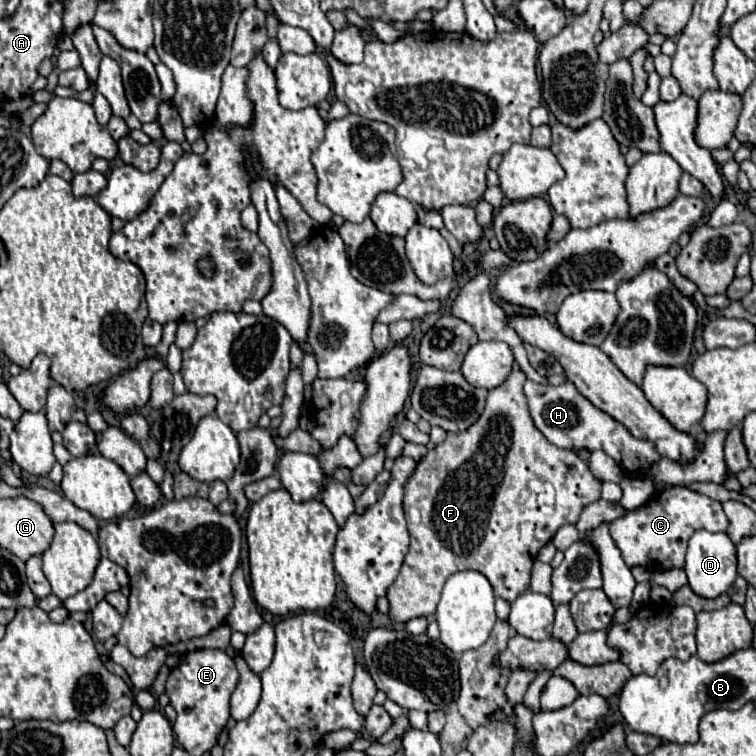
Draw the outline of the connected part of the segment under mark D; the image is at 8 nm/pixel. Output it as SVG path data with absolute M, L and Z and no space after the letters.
M696 531L688 541L686 551L686 575L688 585L696 595L702 595L706 599L716 599L718 595L726 593L728 587L736 579L736 547L730 543L730 537L726 533L710 533L710 531Z

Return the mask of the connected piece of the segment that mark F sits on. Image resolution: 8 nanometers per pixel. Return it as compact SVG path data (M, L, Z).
M514 369L508 379L490 389L488 391L488 399L486 399L486 409L484 413L478 417L478 421L468 427L466 431L462 433L448 433L446 441L436 445L436 449L428 451L428 455L418 463L416 471L410 475L410 479L406 481L406 487L404 487L404 513L406 513L406 521L408 521L408 531L410 531L410 549L406 553L406 559L404 559L404 565L400 569L400 575L396 577L396 581L390 585L388 589L388 601L390 601L390 619L392 621L398 621L398 623L408 623L410 619L414 617L428 617L436 611L436 605L438 605L438 599L440 599L440 591L442 591L442 585L444 581L456 573L456 571L464 571L464 569L474 569L474 571L480 571L488 577L488 581L492 583L494 587L494 593L502 599L506 599L508 603L512 603L520 593L524 593L528 587L530 587L530 569L532 569L532 563L540 551L542 545L546 545L552 535L562 527L562 525L568 525L568 523L576 523L578 521L578 515L580 511L592 503L592 501L598 501L600 499L600 483L594 479L594 475L590 475L590 469L588 465L578 457L574 455L570 449L560 449L560 447L554 447L552 443L546 441L546 437L534 427L532 419L530 419L530 413L528 413L528 405L526 405L526 397L524 397L524 387L526 383L526 375L522 369Z

